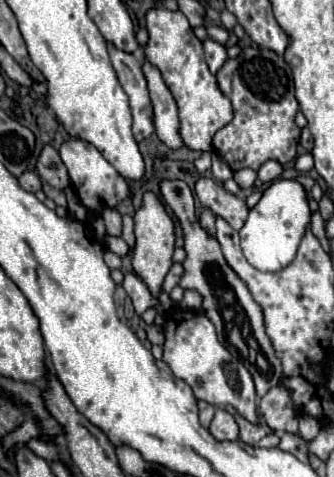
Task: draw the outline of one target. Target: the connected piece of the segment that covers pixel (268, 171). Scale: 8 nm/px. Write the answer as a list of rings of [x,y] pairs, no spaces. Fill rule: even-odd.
[[[267,161],[267,163],[261,165],[261,169],[257,171],[257,175],[259,175],[259,179],[261,179],[263,183],[275,181],[281,173],[283,173],[283,167],[281,167],[281,163],[277,163],[277,161]]]

